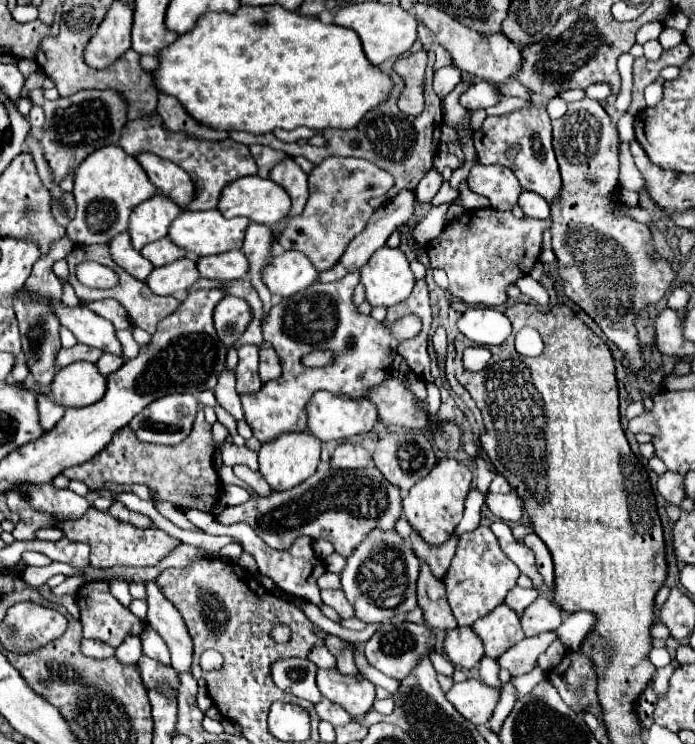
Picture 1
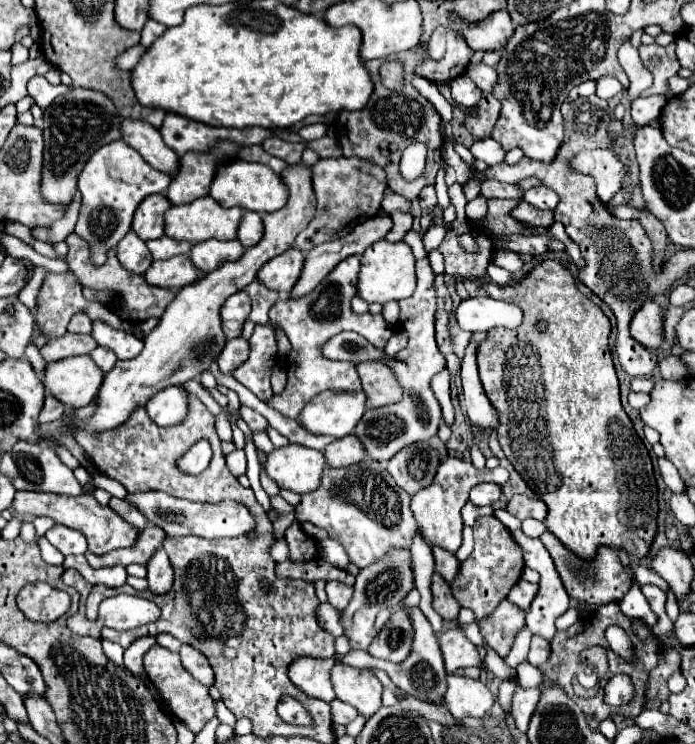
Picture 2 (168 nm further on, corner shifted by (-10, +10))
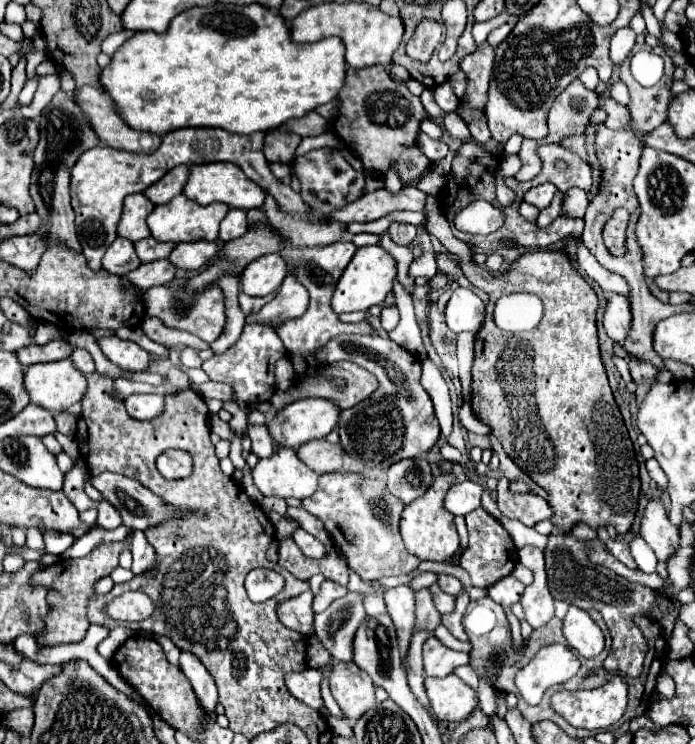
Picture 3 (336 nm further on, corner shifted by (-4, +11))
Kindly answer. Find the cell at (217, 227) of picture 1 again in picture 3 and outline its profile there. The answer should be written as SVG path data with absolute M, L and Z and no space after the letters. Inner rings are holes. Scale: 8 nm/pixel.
M184 194L172 198L168 204L164 206L156 206L152 210L152 214L146 218L148 228L152 232L152 236L156 240L162 242L194 242L194 240L216 240L218 238L218 230L220 230L220 222L224 220L224 216L228 214L228 206L226 204L196 204L194 200L188 200Z

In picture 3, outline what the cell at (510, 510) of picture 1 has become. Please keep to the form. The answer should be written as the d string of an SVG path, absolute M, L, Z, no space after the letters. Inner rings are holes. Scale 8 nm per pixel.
M464 480L460 484L454 484L444 500L446 510L450 510L454 516L466 516L468 512L480 508L484 488L472 480Z

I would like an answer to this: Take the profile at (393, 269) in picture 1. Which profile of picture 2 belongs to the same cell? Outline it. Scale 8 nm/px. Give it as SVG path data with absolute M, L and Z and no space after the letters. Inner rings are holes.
M386 239L370 245L362 259L360 259L360 273L358 273L358 283L356 283L356 295L364 299L366 303L388 303L388 301L400 301L410 297L414 293L414 255L412 249L400 241L400 243L390 243Z

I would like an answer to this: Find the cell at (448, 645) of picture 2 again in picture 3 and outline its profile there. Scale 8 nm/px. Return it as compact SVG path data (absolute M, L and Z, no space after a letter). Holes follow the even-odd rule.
M430 636L424 642L424 672L426 676L446 676L454 668L468 664L468 654L450 650L436 636Z

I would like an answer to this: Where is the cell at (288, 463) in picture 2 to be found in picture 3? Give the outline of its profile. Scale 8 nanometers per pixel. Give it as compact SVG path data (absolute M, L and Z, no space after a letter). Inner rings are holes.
M280 448L270 458L260 460L254 466L252 476L254 476L254 484L258 486L258 490L264 496L280 496L280 498L294 496L294 498L302 500L302 498L312 496L316 492L316 488L318 488L318 476L296 456L294 448Z

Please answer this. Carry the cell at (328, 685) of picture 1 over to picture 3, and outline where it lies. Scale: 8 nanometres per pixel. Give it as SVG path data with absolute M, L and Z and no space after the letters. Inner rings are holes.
M336 662L328 680L334 700L350 722L356 722L376 704L372 678L356 668L354 662Z

